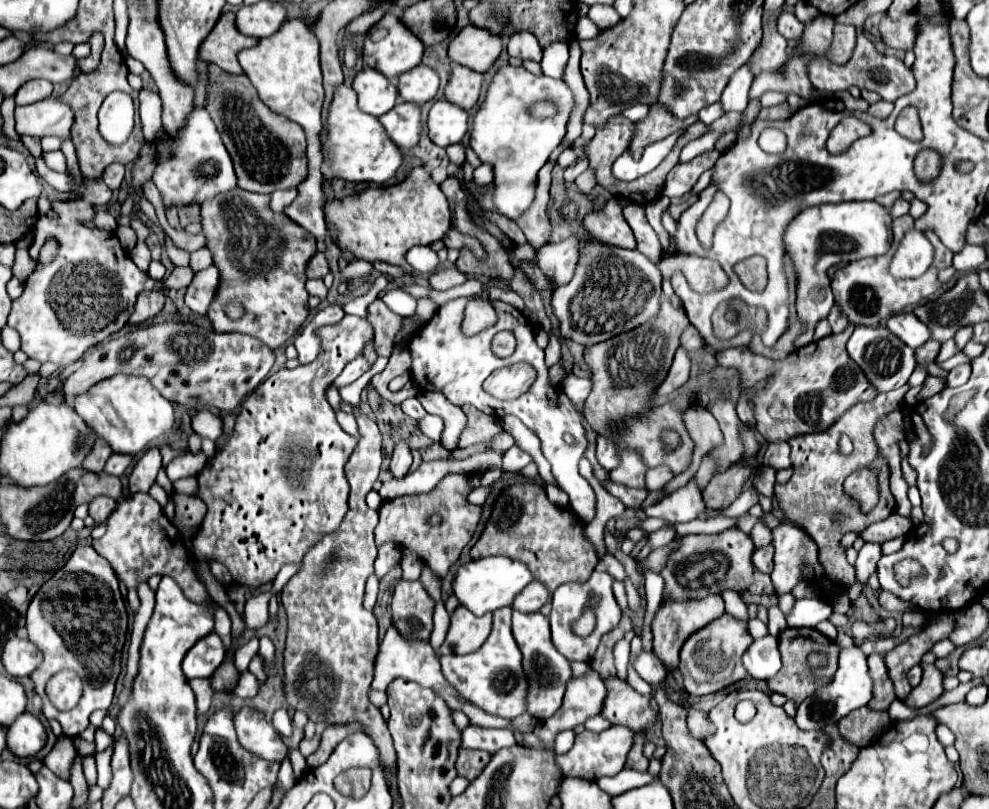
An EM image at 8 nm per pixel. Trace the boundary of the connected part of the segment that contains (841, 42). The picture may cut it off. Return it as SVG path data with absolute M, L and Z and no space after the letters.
M835 24L831 48L827 48L827 60L835 64L845 64L851 58L855 48L855 26L849 24Z

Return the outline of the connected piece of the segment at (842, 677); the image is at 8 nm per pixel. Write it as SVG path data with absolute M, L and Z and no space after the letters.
M859 646L843 648L839 656L839 670L825 688L819 688L811 698L803 700L803 704L797 706L797 726L801 730L821 730L827 724L835 724L839 718L847 716L851 710L857 710L861 706L867 706L871 700L873 682L867 666L867 656L859 650Z

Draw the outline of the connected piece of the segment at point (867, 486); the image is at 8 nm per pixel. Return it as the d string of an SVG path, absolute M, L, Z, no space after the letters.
M859 470L845 482L845 492L861 502L863 512L869 512L877 504L877 478L871 470Z

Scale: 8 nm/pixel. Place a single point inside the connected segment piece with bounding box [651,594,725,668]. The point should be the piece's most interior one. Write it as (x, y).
(674, 622)

